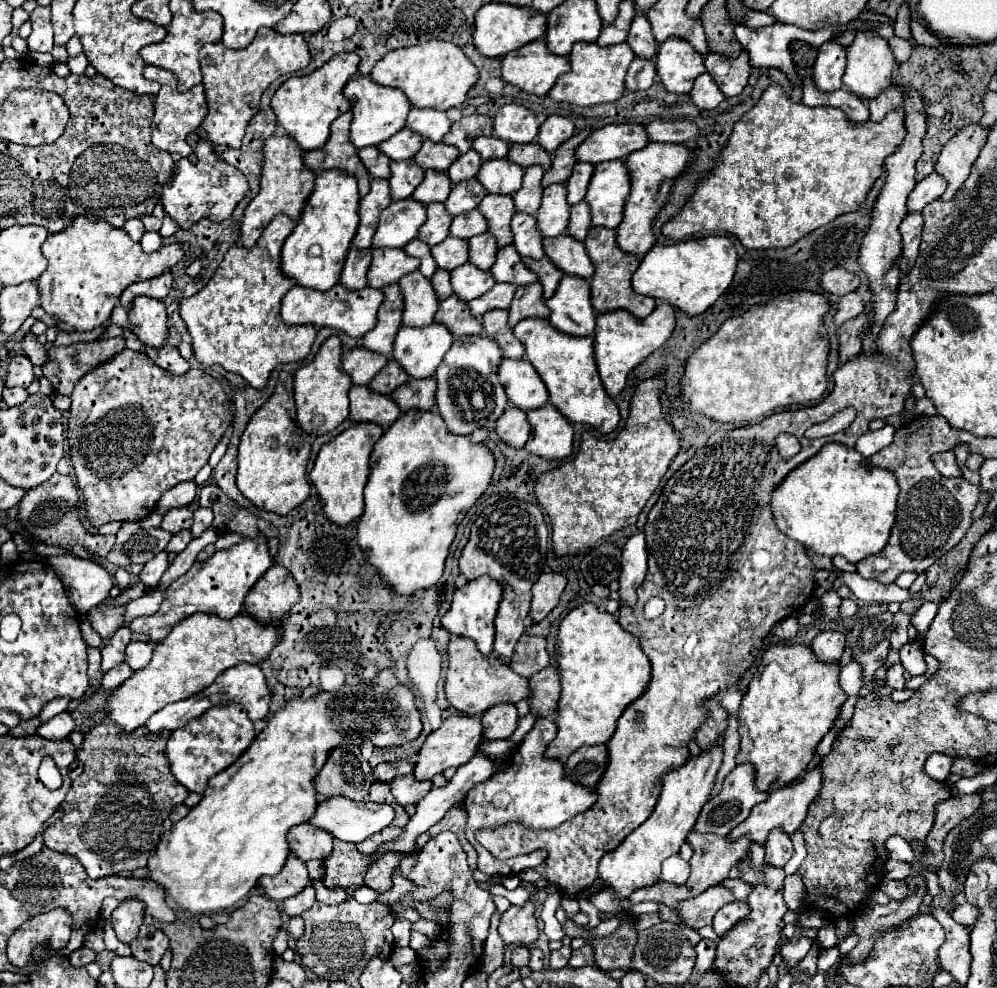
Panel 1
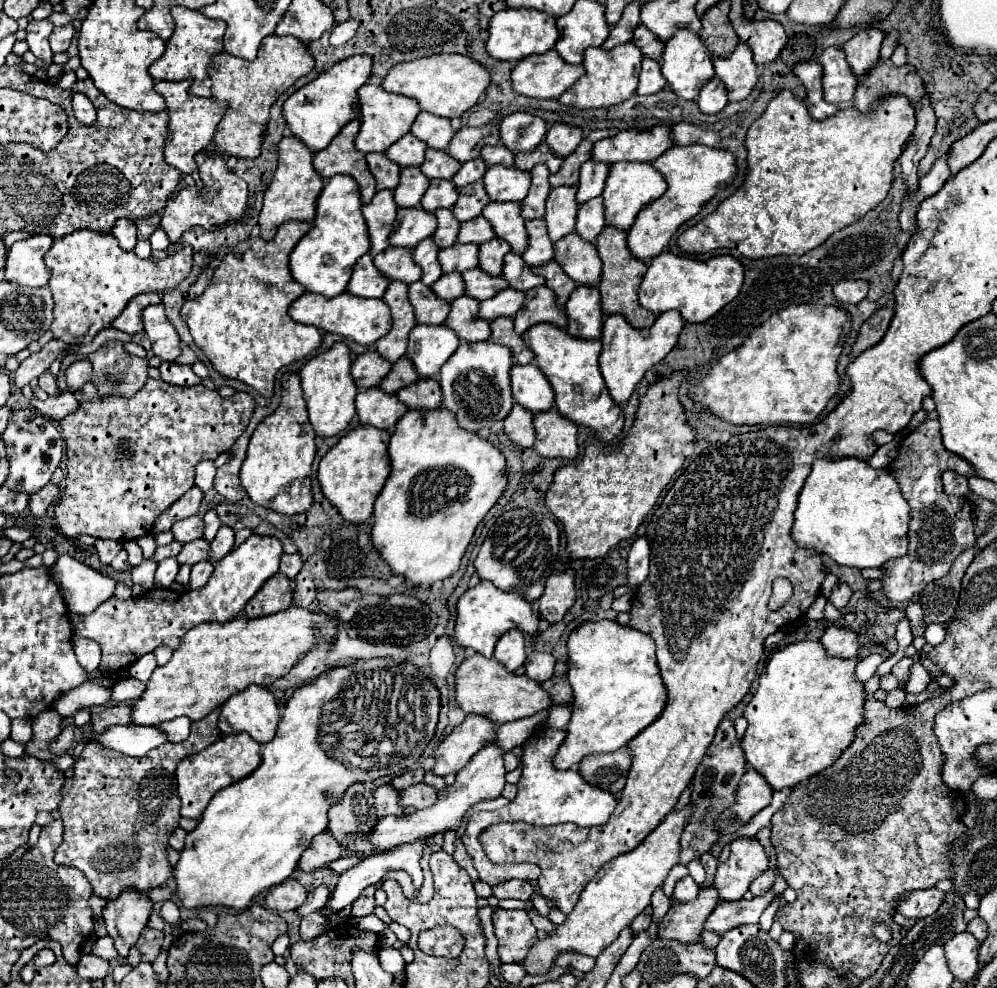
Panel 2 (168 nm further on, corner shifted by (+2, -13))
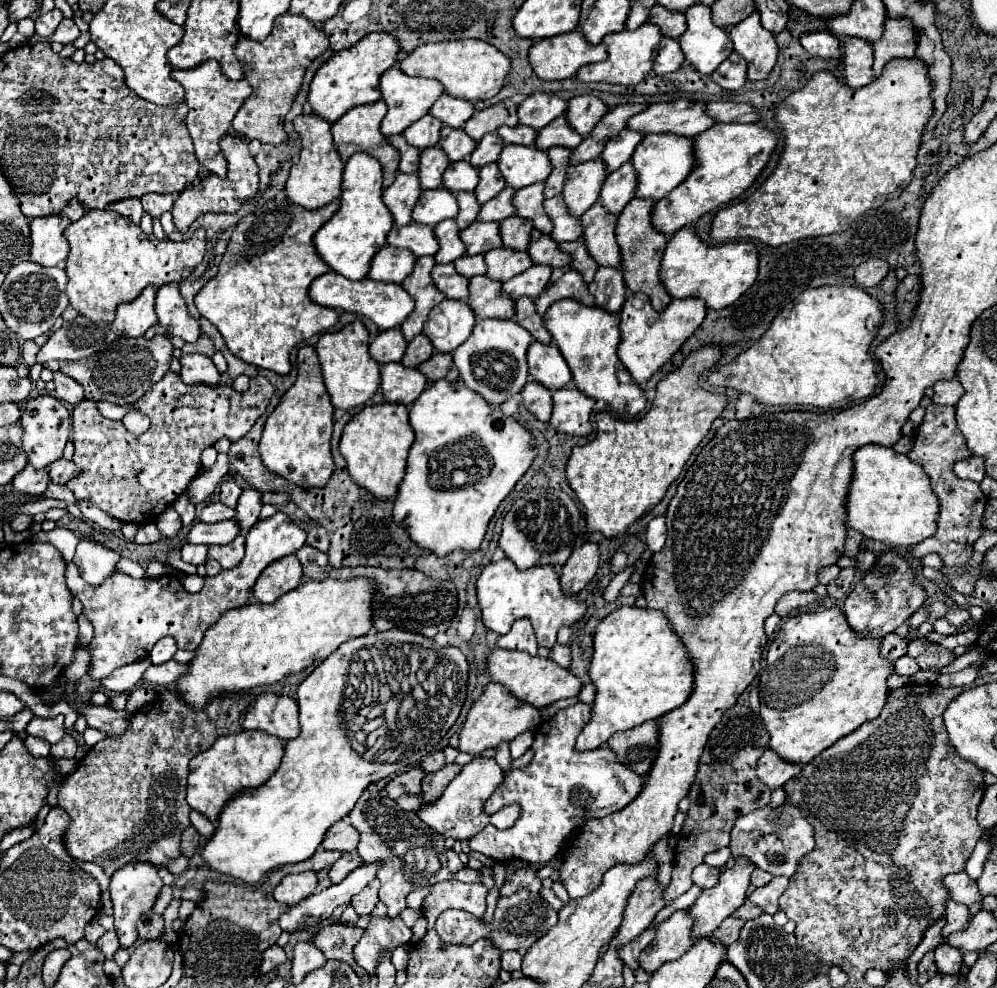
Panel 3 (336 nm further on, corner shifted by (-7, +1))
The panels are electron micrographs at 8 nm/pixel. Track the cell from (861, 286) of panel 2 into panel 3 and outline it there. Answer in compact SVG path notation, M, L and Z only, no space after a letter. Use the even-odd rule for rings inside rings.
M867 260L855 270L855 280L859 286L869 288L877 286L889 272L889 264L885 260Z

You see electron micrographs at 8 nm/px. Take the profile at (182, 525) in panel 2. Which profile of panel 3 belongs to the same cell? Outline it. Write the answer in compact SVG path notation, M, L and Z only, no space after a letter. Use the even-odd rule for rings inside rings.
M211 502L201 510L199 520L201 522L221 522L221 520L229 520L233 516L235 516L235 508L229 508L225 504L221 504L221 502L215 502L215 504Z

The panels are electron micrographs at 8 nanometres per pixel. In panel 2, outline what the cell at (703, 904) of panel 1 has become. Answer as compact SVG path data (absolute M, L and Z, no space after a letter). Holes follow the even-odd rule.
M766 892L764 896L758 896L752 900L742 898L738 902L726 902L726 900L718 902L714 912L704 922L704 930L724 934L726 930L736 928L736 926L754 924L754 922L758 922L764 908L772 902L772 898L774 898L774 894Z

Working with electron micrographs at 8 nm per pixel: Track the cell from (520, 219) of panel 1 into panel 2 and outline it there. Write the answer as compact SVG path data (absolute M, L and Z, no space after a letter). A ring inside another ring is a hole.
M542 218L528 220L526 230L528 230L528 248L524 250L522 258L532 268L544 266L546 262L550 262L554 258L554 248L552 248L552 242L548 238L544 220Z

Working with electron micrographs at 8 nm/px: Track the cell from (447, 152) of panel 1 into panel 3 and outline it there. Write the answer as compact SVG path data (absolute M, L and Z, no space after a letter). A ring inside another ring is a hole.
M443 126L439 146L445 150L451 162L457 162L457 160L467 160L475 150L477 142L473 142L473 138L469 138L461 128Z

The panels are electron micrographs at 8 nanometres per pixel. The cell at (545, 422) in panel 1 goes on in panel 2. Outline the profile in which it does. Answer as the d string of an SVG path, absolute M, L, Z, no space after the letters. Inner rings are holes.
M540 412L534 416L534 430L536 430L536 442L534 450L544 458L576 458L578 456L578 444L576 444L576 432L578 426L558 412Z

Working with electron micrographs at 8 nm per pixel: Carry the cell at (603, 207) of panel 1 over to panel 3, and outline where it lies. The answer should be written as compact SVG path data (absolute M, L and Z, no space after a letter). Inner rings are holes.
M649 134L637 146L631 162L637 170L637 198L665 198L675 186L679 186L691 170L697 166L695 158L695 138L677 138L677 134Z

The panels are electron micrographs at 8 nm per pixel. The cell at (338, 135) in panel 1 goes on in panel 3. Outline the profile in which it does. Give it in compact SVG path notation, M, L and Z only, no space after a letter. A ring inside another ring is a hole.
M377 100L375 104L363 104L363 106L355 106L353 110L349 110L347 114L343 114L343 118L339 118L337 122L333 122L333 140L339 148L339 154L343 158L349 158L353 152L367 152L373 158L377 158L383 166L383 188L389 188L397 176L397 166L401 156L397 154L397 148L393 148L389 144L389 140L381 134L381 120L387 114L387 106L383 100Z

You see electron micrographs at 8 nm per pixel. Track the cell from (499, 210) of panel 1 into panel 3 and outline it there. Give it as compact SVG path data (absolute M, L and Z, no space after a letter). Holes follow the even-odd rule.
M535 182L531 186L525 186L525 188L517 190L515 198L513 198L513 204L515 204L517 214L521 218L533 220L537 230L549 234L549 230L553 230L553 222L549 222L549 218L543 210L543 200L545 200L543 188L545 188L545 182Z

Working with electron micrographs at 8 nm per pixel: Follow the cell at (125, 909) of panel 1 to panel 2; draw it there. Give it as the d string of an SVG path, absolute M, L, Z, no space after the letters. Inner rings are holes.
M122 892L116 900L108 902L102 916L106 922L108 936L114 940L114 946L122 958L136 944L142 930L146 928L152 902L146 894L140 892Z

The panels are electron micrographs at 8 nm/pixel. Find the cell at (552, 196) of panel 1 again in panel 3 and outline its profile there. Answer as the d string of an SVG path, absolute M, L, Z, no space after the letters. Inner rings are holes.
M595 158L593 162L581 162L577 166L569 166L563 198L573 216L585 214L585 210L589 210L597 202L605 178L607 178L607 170L605 166L601 166L601 158Z

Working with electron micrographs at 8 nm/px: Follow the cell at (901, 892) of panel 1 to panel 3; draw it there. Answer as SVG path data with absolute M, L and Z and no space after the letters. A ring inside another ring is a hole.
M967 872L949 874L949 878L943 880L943 884L949 888L949 894L955 902L963 902L969 906L970 916L973 917L981 910L981 892L977 890L977 882L967 876Z

